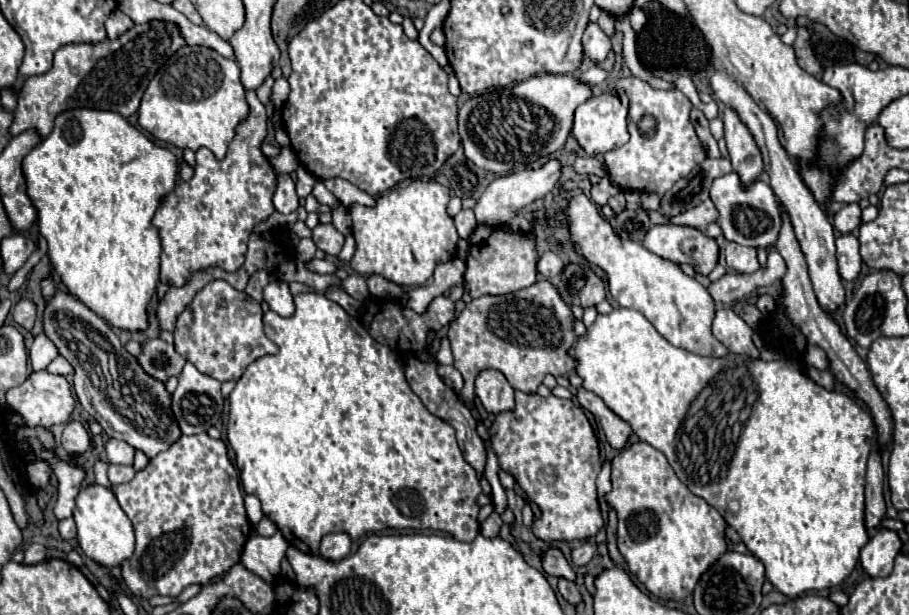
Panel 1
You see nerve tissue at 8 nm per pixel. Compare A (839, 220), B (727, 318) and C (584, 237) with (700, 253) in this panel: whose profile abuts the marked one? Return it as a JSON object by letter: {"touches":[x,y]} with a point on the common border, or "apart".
{"A":"apart","B":"apart","C":{"touches":[658,255]}}

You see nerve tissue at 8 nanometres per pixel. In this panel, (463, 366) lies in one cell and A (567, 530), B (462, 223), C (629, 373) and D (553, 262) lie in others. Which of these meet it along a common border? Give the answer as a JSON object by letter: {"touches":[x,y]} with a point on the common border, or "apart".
{"A":{"touches":[525,391]},"B":"apart","C":{"touches":[571,355]},"D":{"touches":[545,277]}}

